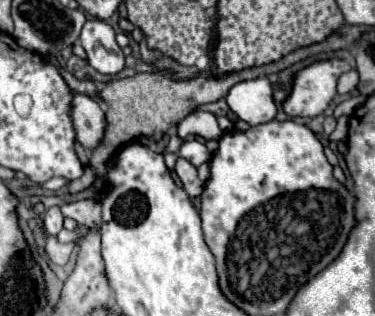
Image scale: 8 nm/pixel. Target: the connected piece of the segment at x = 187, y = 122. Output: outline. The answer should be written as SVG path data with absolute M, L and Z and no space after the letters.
M192 112L190 116L186 116L180 124L178 124L178 136L186 138L188 135L197 135L212 140L220 138L223 131L220 130L218 120L214 114L210 112Z

